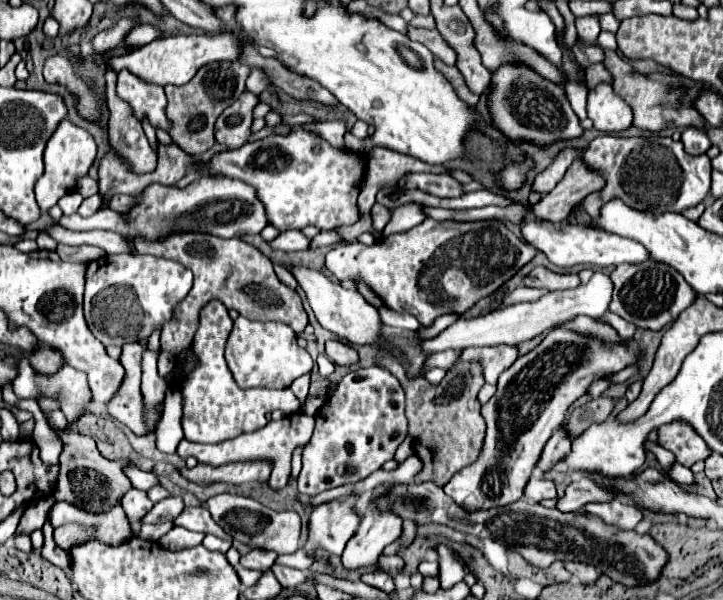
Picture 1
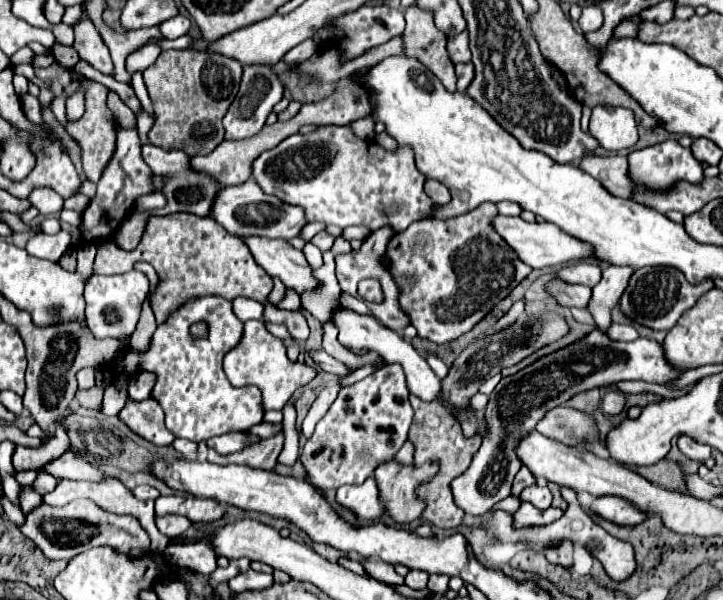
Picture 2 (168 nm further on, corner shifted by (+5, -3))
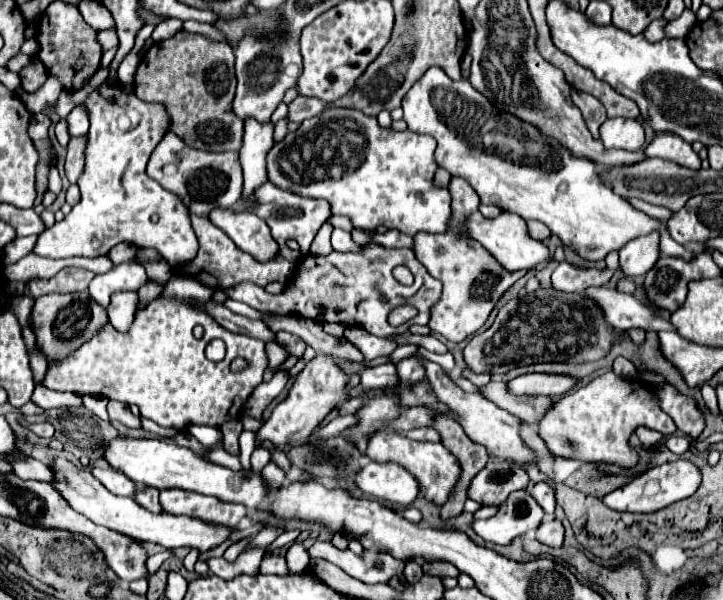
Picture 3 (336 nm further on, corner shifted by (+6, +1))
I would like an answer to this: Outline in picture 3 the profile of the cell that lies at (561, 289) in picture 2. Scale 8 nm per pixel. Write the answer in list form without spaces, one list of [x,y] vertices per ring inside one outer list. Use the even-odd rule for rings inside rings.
[[[588,287],[584,289],[584,295],[600,307],[604,319],[616,329],[640,327],[646,331],[660,331],[660,329],[672,331],[672,325],[660,319],[654,307],[648,307],[646,303],[634,299],[628,293],[620,293],[608,287]]]

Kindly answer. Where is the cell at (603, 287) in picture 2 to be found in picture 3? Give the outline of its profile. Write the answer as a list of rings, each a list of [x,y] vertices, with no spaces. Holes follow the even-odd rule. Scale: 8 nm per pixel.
[[[656,235],[632,239],[620,249],[620,269],[628,279],[642,277],[644,271],[648,271],[658,257],[660,255],[656,251]]]

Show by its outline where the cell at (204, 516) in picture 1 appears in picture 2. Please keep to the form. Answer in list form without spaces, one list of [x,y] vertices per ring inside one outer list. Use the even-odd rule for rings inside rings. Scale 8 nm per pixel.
[[[163,515],[163,517],[155,517],[155,525],[163,535],[173,539],[173,537],[181,535],[183,531],[187,531],[191,521],[181,515]]]

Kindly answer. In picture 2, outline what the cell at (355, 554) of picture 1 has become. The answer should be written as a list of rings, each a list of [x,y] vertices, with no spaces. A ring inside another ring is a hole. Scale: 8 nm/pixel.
[[[391,459],[377,467],[375,479],[381,487],[381,499],[385,501],[387,513],[397,523],[411,523],[423,515],[425,501],[417,499],[417,487],[425,485],[433,475],[437,475],[437,461],[415,467]]]

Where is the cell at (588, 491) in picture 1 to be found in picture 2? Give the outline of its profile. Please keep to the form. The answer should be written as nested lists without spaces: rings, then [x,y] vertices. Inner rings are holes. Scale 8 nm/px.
[[[521,503],[521,507],[513,513],[513,527],[521,529],[521,527],[537,527],[537,525],[549,525],[553,521],[557,521],[561,517],[561,509],[549,507],[545,511],[533,507],[531,503]]]

